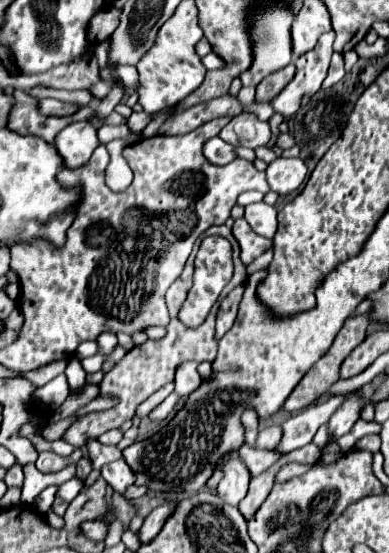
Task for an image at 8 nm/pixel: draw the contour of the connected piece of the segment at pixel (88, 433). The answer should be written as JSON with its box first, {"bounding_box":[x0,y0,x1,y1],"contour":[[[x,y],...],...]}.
{"bounding_box":[65,303,219,447],"contour":[[[219,303],[213,305],[211,315],[201,323],[197,329],[169,329],[167,327],[167,337],[161,341],[147,341],[133,351],[129,351],[109,373],[105,373],[103,381],[99,383],[101,393],[111,393],[119,397],[119,405],[103,411],[103,413],[89,413],[81,419],[77,419],[71,429],[65,433],[65,441],[69,441],[75,447],[83,447],[89,439],[97,439],[101,433],[109,429],[121,427],[125,421],[133,419],[135,409],[155,391],[159,391],[165,383],[173,381],[175,377],[175,367],[183,361],[213,361],[217,355],[217,339],[215,339],[215,313],[219,309]]]}

